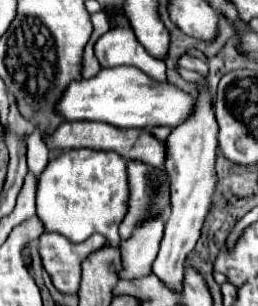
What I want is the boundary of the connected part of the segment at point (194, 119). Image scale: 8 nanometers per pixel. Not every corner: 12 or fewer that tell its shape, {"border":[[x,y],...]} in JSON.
{"border":[[199,83],[195,115],[167,137],[171,215],[152,271],[171,287],[217,183],[217,127]]}

